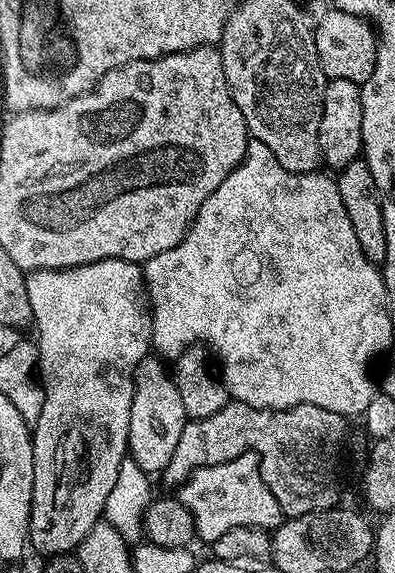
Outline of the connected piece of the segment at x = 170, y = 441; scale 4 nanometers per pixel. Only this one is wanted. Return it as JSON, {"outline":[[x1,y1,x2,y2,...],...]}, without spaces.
{"outline":[[148,355,135,369,133,411,129,411,129,439,127,452,141,471,148,475,162,474,163,468,173,459,173,450,181,439,181,431,189,420,177,392,175,378,163,370,164,362,158,356]]}

